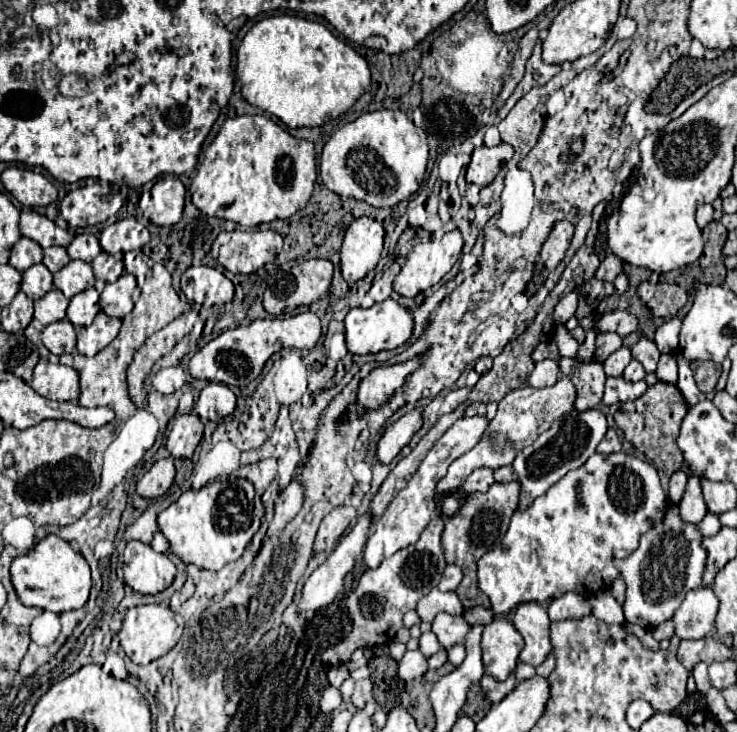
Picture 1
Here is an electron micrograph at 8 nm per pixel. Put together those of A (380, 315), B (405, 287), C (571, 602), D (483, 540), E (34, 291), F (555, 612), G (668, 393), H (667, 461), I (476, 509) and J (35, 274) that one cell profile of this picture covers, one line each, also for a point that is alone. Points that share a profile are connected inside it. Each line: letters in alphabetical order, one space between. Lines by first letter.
A
B
C F
D I
E J
G H

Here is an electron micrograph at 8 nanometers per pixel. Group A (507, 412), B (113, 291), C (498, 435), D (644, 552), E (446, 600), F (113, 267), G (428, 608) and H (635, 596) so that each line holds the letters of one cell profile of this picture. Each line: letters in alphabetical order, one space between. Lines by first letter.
A C
B
D H
E G
F

